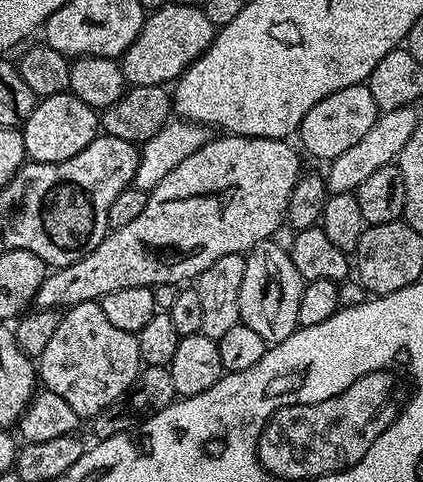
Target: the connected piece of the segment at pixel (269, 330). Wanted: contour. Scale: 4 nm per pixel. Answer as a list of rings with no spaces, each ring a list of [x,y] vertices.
[[[271,241],[259,243],[246,255],[246,273],[242,273],[242,293],[238,297],[240,322],[250,325],[269,345],[286,341],[300,326],[298,301],[302,301],[305,282],[298,269],[294,269],[294,261],[287,250]]]

